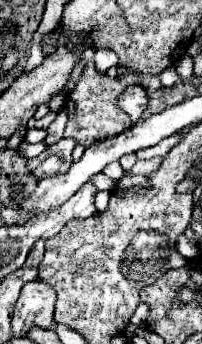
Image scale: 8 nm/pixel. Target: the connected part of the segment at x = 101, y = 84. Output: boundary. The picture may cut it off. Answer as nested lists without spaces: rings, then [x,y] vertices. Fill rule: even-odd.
[[[87,62],[85,70],[83,70],[83,76],[79,78],[79,81],[75,84],[75,88],[73,88],[73,92],[67,96],[67,102],[65,102],[65,110],[69,114],[67,128],[65,128],[65,136],[67,138],[69,136],[75,138],[81,146],[89,148],[95,142],[125,132],[133,122],[131,122],[131,118],[115,102],[117,102],[117,96],[129,84],[139,84],[139,80],[137,80],[135,74],[125,74],[123,80],[119,80],[119,78],[111,80],[105,74],[100,73],[95,68],[93,62]],[[121,116],[123,116],[123,124],[121,124]]]

